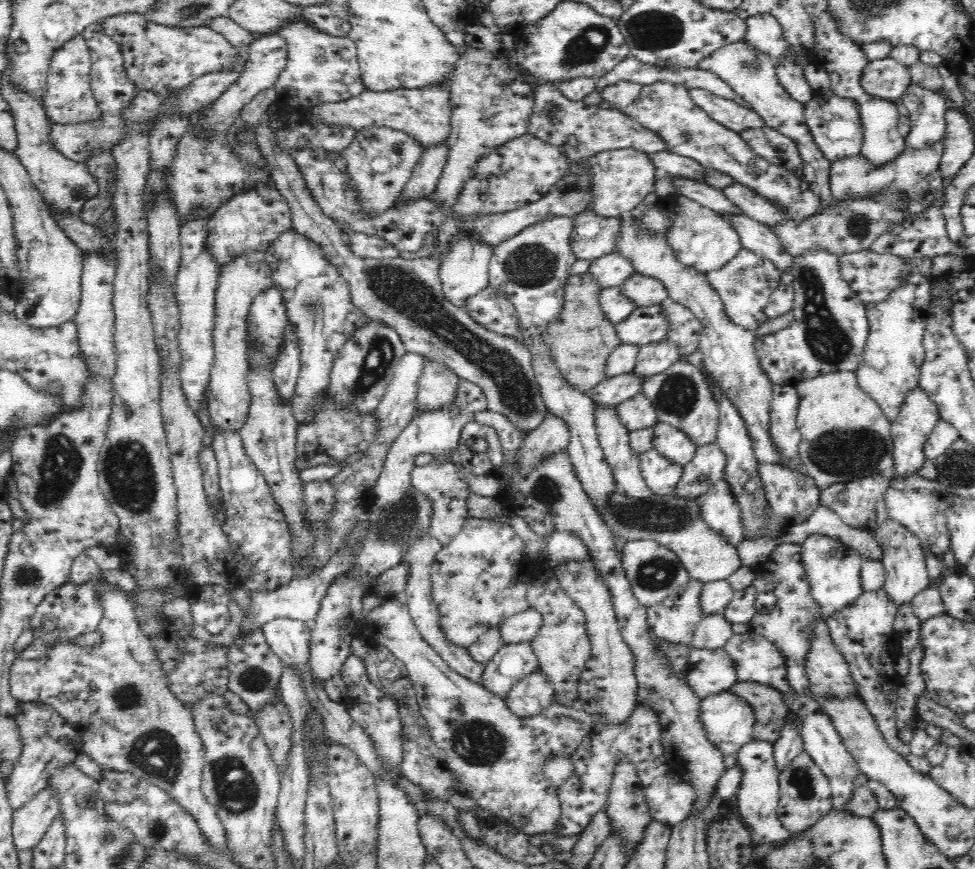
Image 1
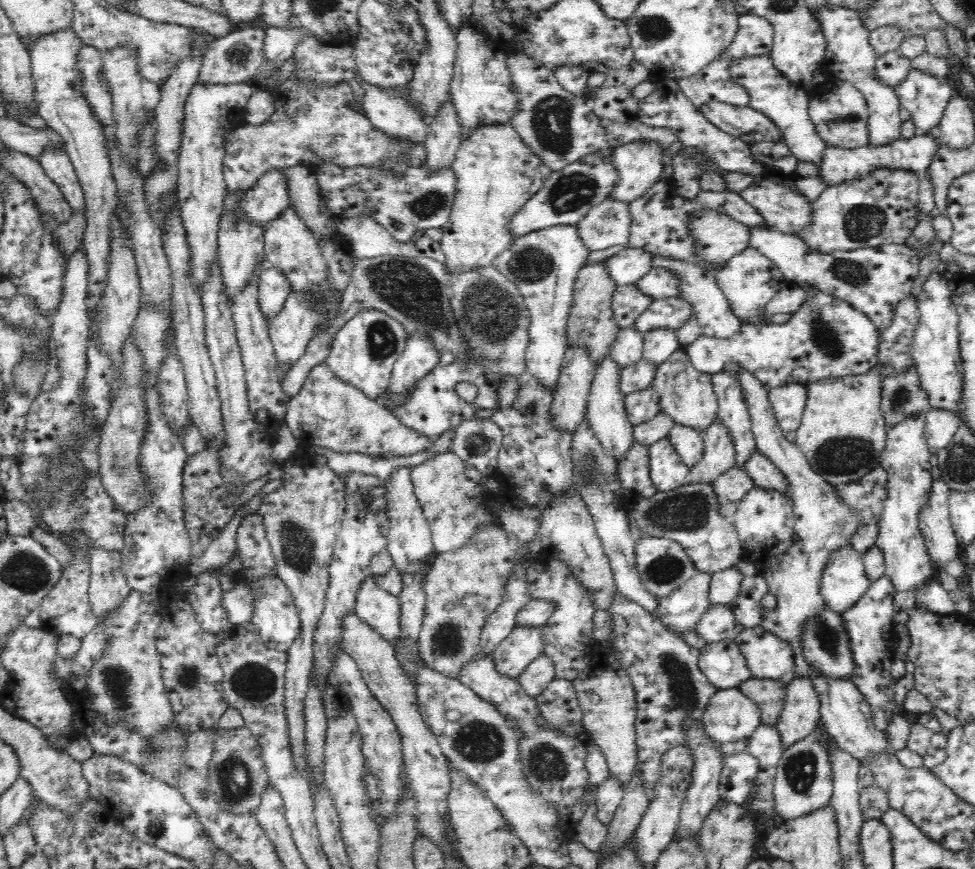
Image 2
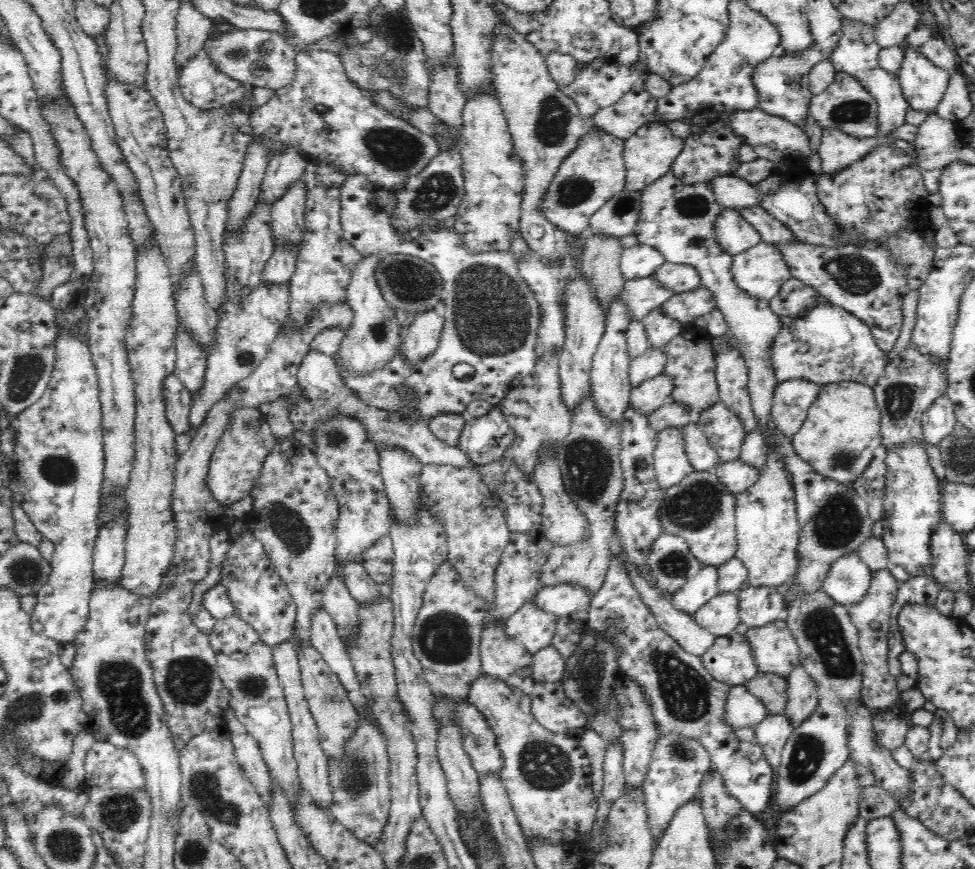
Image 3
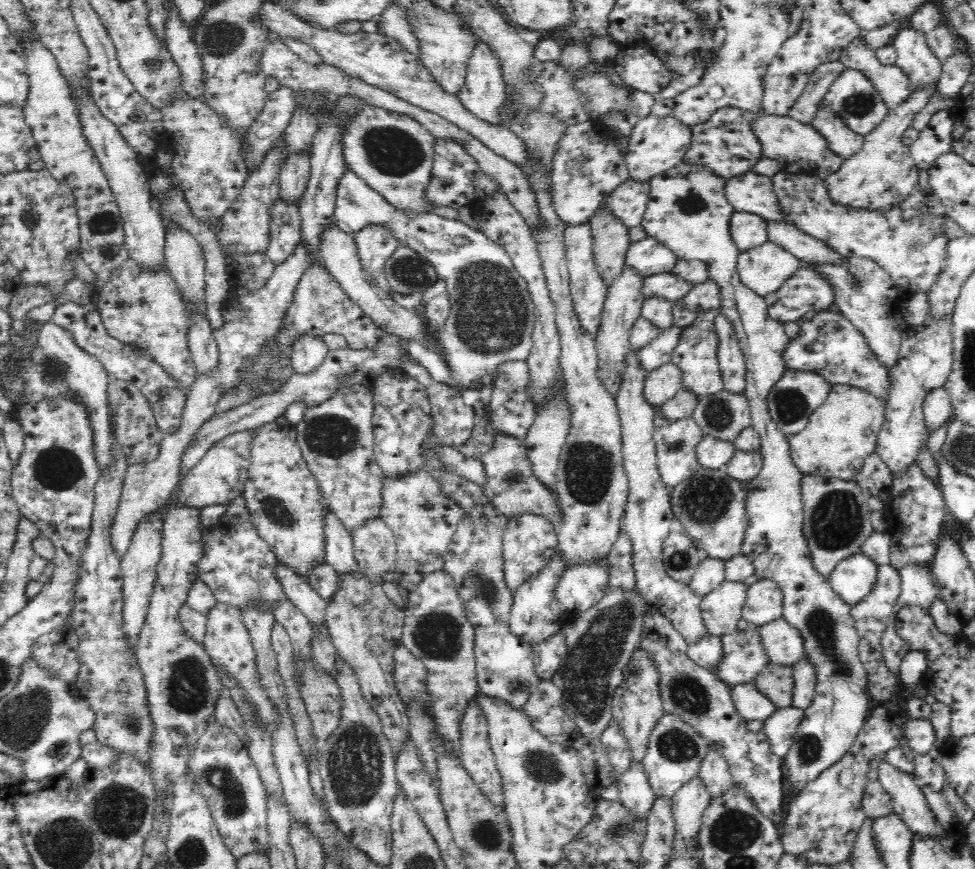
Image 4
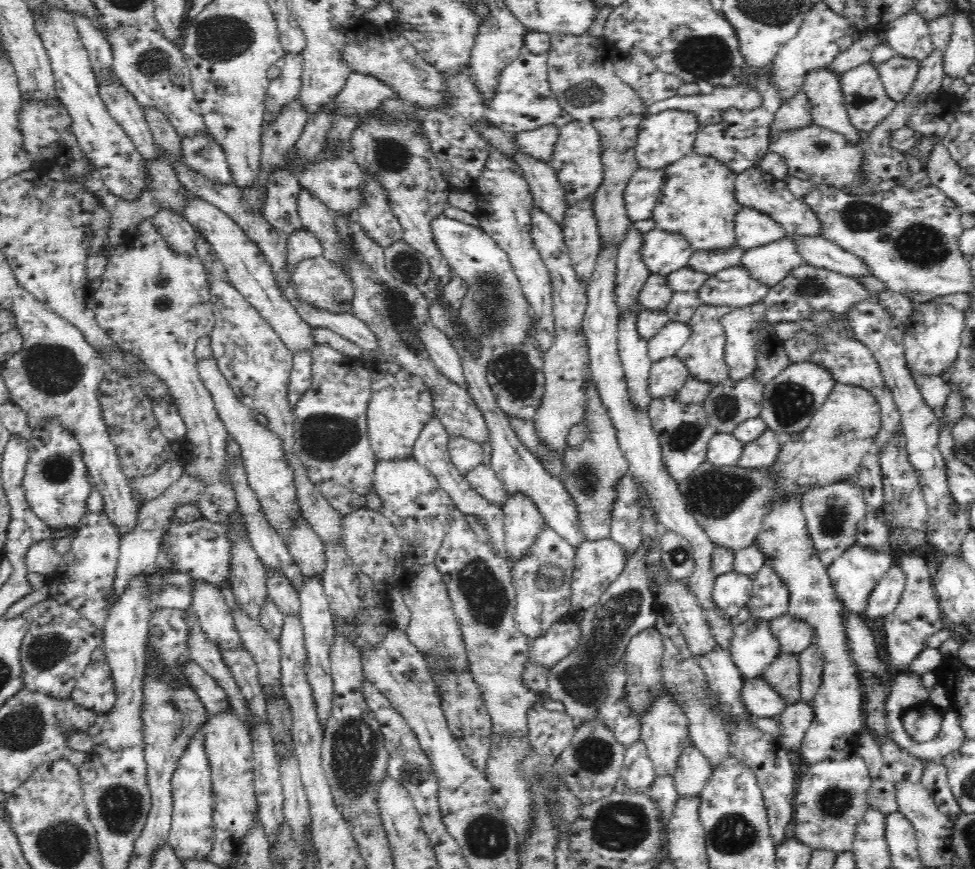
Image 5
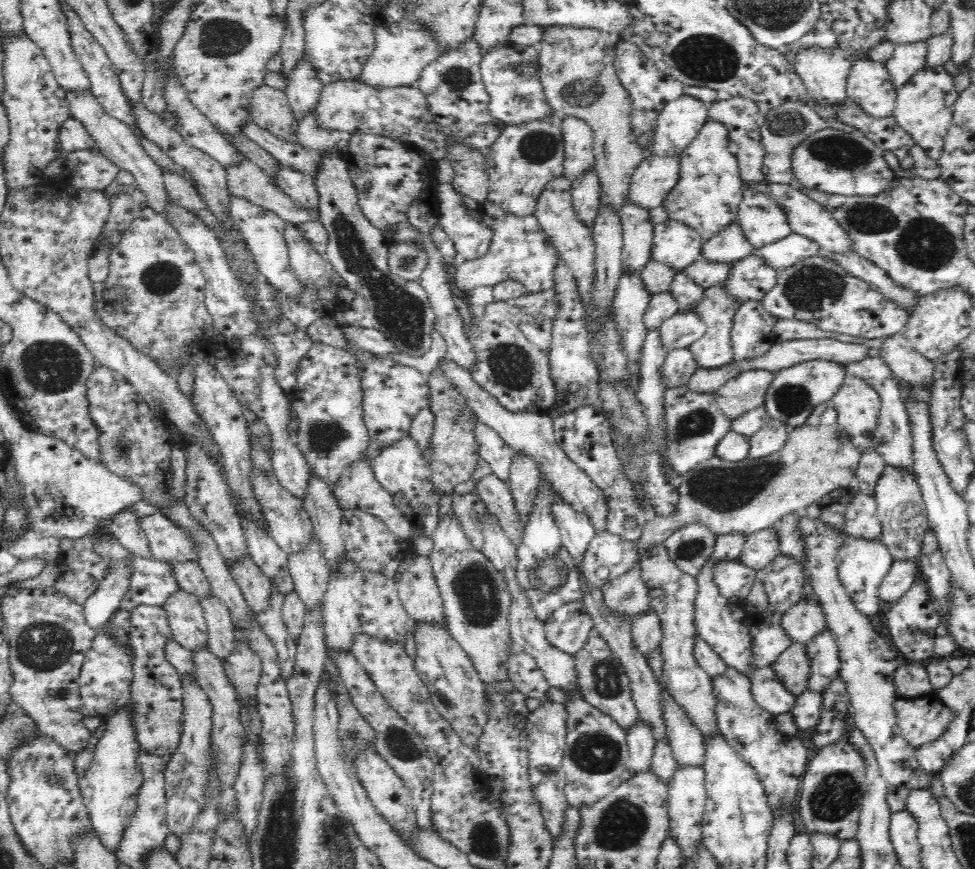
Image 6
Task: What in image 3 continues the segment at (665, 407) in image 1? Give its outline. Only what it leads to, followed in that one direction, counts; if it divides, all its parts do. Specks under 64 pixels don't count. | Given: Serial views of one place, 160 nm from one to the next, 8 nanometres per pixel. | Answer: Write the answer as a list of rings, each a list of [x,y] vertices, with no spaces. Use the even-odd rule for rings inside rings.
[[[690,325],[665,346],[667,354],[665,373],[674,379],[670,400],[686,405],[694,416],[720,400],[712,341],[713,337],[704,329]]]

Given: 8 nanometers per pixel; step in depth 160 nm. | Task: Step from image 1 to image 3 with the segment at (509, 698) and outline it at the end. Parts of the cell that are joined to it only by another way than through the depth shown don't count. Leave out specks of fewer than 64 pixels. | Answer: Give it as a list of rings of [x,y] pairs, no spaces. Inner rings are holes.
[[[553,644],[540,648],[533,654],[535,683],[559,683],[565,672],[565,664],[565,658]]]

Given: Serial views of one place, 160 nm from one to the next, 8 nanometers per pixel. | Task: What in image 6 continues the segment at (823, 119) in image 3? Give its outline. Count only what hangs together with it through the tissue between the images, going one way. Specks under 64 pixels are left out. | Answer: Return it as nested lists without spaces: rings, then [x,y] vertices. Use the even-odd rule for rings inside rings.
[[[867,57],[854,60],[847,78],[847,95],[870,116],[892,116],[897,88],[884,63]]]

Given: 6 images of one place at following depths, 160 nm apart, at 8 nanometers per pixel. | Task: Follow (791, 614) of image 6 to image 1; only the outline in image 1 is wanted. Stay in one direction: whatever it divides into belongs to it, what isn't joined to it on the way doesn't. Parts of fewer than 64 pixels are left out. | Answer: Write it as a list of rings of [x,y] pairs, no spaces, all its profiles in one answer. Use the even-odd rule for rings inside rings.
[[[752,630],[744,634],[734,633],[723,646],[724,650],[732,657],[735,664],[738,681],[752,681],[753,683],[767,684],[779,690],[783,695],[794,694],[790,683],[788,683],[788,668],[786,659],[780,649],[767,638]]]

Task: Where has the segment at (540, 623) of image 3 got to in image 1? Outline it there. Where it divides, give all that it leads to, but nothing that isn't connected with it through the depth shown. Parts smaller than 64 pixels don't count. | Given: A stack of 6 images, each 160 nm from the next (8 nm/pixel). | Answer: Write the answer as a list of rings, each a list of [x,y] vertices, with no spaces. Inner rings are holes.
[[[510,642],[485,664],[483,686],[496,696],[505,698],[520,680],[539,668],[538,657],[531,642]]]

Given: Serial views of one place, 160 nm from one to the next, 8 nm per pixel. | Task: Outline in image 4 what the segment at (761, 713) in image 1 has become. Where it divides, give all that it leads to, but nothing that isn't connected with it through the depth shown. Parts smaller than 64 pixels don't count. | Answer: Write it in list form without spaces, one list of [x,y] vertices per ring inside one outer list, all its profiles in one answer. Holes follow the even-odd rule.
[[[768,663],[753,681],[777,708],[793,706],[794,668],[787,664]]]

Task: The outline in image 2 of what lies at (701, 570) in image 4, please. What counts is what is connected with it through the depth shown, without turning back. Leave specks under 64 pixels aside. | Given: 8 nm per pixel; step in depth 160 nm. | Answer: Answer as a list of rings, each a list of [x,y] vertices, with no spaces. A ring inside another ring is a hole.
[[[698,571],[670,596],[660,599],[659,619],[669,631],[696,629],[698,620],[711,605],[710,583],[711,573]]]

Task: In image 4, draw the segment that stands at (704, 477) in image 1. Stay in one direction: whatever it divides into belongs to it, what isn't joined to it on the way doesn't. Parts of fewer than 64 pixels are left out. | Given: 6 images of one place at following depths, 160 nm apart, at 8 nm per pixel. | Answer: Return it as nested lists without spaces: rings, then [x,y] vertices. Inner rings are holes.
[[[722,390],[699,397],[693,414],[704,435],[735,443],[744,428],[752,425],[752,407],[744,393]]]

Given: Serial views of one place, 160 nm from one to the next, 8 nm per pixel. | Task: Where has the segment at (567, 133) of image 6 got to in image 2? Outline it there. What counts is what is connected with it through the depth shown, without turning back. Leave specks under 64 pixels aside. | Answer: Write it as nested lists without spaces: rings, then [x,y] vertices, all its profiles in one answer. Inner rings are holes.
[[[613,149],[592,152],[550,174],[540,191],[512,217],[510,225],[513,236],[517,238],[555,226],[577,226],[592,207],[611,198],[619,177],[618,169],[611,161],[612,153]]]

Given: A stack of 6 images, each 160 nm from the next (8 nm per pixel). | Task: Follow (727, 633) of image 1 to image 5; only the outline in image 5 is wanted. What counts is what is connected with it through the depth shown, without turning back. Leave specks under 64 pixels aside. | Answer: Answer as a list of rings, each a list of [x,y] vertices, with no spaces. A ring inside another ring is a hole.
[[[735,570],[716,577],[712,598],[724,614],[734,618],[738,608],[749,604],[748,598],[753,589],[753,580]]]

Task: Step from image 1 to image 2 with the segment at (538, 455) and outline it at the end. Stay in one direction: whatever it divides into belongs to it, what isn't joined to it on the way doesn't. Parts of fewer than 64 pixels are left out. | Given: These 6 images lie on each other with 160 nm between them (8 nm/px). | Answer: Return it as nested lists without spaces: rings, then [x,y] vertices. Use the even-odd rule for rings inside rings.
[[[569,344],[563,358],[560,376],[554,388],[552,402],[552,419],[562,431],[574,433],[577,425],[585,418],[588,406],[588,396],[595,375],[595,362],[589,355],[589,350],[581,344]]]

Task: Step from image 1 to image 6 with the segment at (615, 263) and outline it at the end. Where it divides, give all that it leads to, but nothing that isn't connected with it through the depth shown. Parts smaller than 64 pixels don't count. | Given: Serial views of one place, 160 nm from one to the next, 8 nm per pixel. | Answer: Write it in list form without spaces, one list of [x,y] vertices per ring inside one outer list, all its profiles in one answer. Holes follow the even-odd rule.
[[[668,218],[654,225],[652,259],[669,264],[675,271],[694,264],[701,256],[704,240],[691,226]]]

